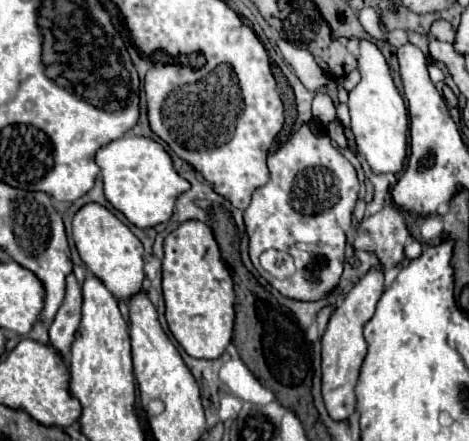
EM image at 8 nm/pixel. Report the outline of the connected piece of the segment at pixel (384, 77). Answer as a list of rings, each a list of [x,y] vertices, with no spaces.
[[[361,40],[361,58],[359,58],[361,82],[349,92],[349,112],[351,112],[351,130],[355,134],[357,150],[365,156],[375,174],[401,172],[407,156],[407,132],[409,132],[409,114],[401,94],[397,92],[387,60],[375,48],[373,42]]]

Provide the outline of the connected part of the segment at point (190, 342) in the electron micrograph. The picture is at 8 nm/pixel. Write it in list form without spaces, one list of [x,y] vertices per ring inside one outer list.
[[[189,220],[165,238],[163,248],[163,296],[169,330],[189,356],[215,360],[225,352],[233,336],[235,292],[213,232],[207,224]]]

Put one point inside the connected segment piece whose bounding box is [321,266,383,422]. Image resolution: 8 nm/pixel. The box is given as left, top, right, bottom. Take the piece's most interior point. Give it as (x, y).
(343, 347)

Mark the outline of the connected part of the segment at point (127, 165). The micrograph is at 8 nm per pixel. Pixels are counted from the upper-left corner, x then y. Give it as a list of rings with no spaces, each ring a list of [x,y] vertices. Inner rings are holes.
[[[123,136],[113,140],[97,152],[95,162],[101,168],[105,198],[137,228],[153,228],[167,222],[175,210],[177,196],[191,188],[191,184],[175,172],[169,154],[151,138]]]

